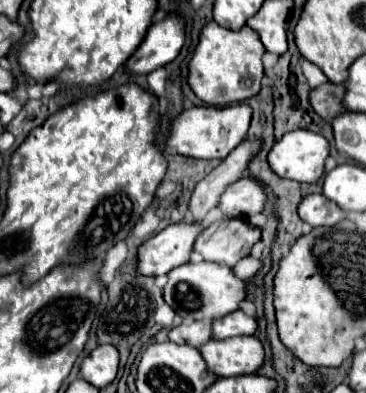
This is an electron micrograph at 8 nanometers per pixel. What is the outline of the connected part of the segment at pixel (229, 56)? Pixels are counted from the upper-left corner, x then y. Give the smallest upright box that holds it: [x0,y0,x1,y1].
[190,20,266,106]

